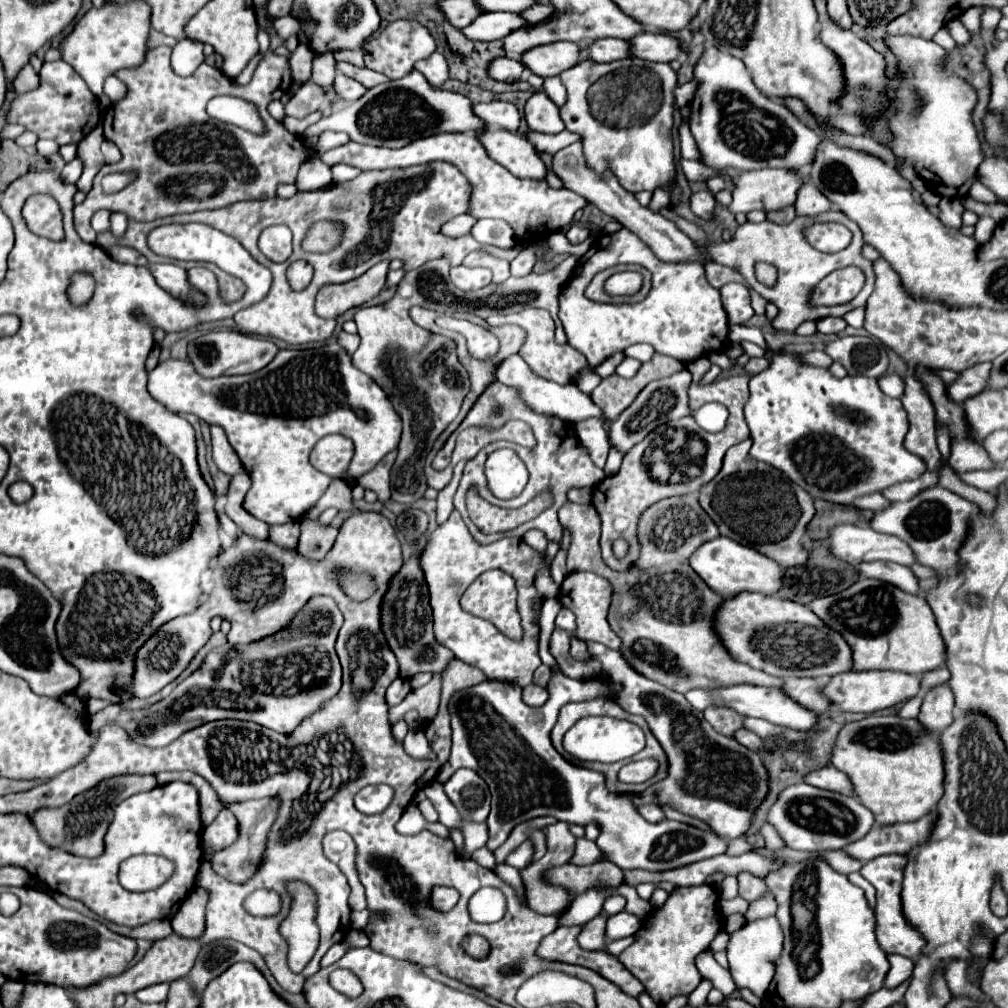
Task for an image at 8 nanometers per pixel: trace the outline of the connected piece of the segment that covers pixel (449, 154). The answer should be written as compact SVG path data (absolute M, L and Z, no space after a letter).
M435 134L423 140L415 140L399 150L393 148L377 148L377 146L365 146L357 142L349 142L345 146L327 150L319 156L327 166L335 164L349 164L359 170L385 170L385 168L407 168L415 164L429 164L429 162L449 162L459 168L459 172L473 184L473 192L469 196L469 216L475 220L479 218L497 218L505 220L519 242L531 242L537 238L545 238L553 232L563 230L565 226L571 226L573 214L579 208L585 208L587 202L583 196L561 188L553 190L545 180L521 180L515 178L509 170L505 170L501 164L497 164L489 154L485 152L485 146L475 134Z

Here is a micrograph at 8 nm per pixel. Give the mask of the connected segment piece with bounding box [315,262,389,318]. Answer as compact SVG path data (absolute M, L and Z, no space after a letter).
M379 262L369 268L363 276L345 282L323 286L315 300L315 312L321 318L339 318L349 308L357 308L377 296L385 286L389 262Z

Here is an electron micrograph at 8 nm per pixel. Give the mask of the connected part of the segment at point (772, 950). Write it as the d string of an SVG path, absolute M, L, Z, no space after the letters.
M775 916L747 922L737 932L733 932L727 944L727 958L737 988L749 988L755 996L763 998L773 980L773 960L781 956L781 948L783 948L783 932Z

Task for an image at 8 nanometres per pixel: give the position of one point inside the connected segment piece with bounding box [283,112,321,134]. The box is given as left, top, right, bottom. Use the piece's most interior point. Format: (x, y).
(293, 125)

